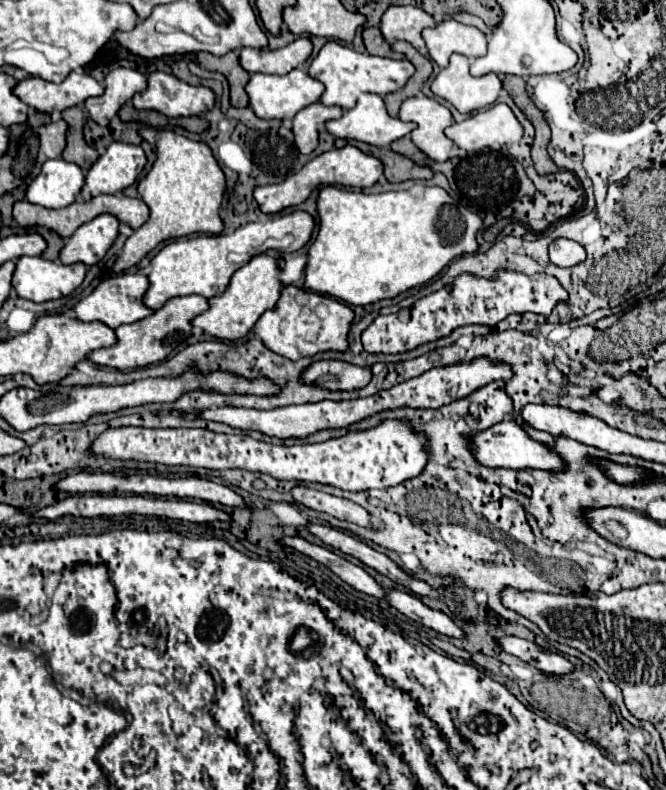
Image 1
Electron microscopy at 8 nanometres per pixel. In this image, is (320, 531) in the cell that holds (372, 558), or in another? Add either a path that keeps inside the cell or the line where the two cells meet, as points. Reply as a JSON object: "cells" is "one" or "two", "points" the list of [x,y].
{"cells":"one","points":[[345,544]]}

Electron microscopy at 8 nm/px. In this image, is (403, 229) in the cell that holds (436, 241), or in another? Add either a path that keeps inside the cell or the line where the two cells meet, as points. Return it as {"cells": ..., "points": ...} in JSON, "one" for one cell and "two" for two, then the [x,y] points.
{"cells":"one","points":[[420,231]]}

